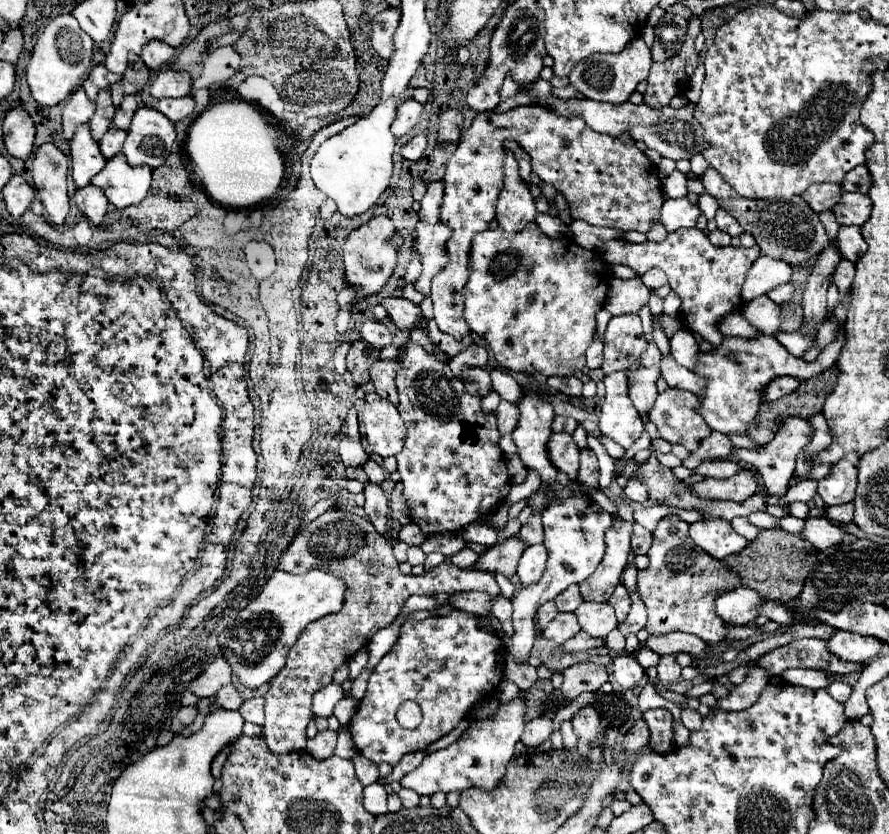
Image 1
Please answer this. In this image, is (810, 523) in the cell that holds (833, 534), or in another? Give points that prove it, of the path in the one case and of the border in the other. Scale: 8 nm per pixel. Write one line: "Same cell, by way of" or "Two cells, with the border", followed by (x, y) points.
Same cell, by way of (822, 534)

